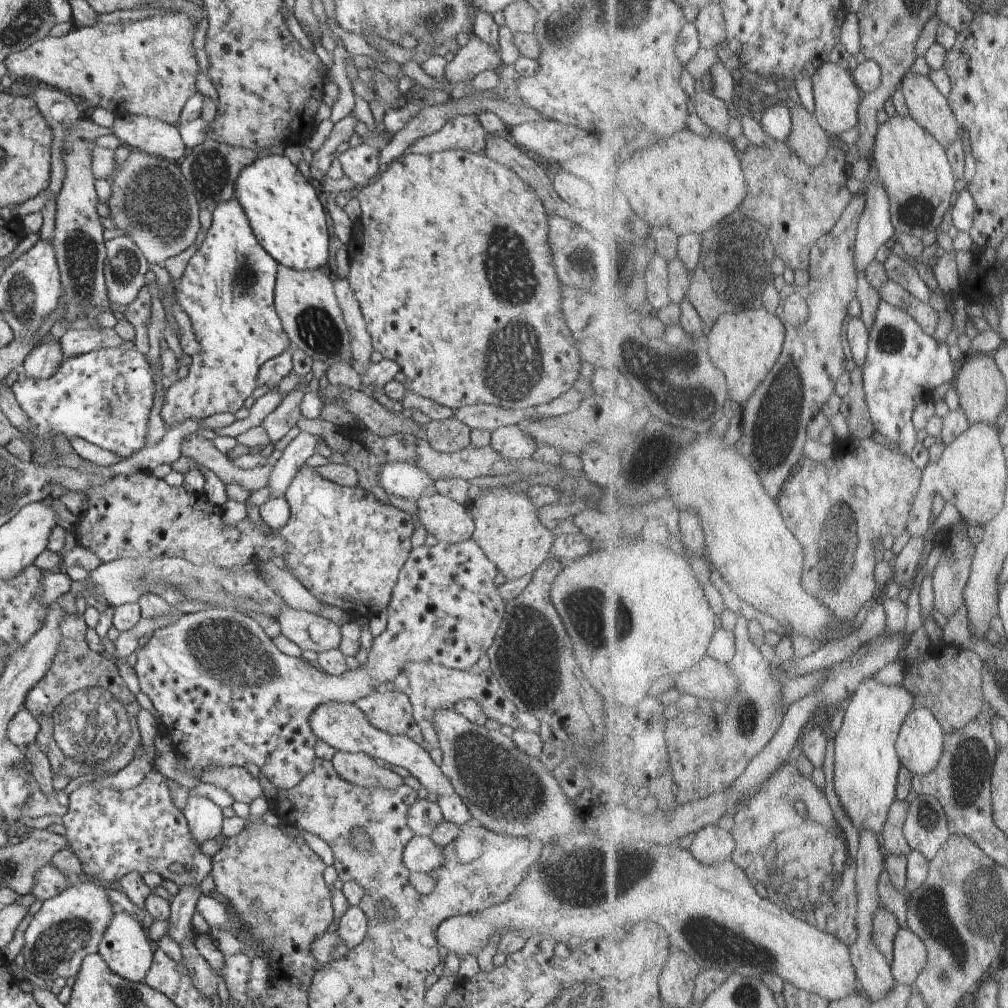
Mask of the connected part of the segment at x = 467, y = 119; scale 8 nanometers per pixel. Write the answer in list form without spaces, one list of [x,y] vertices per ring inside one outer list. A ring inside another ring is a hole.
[[[458,115],[447,119],[449,122],[440,131],[416,140],[407,152],[431,155],[447,150],[463,150],[469,153],[484,150],[487,133],[477,116]]]

